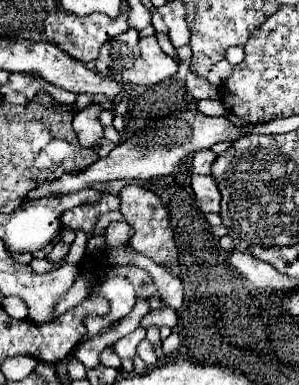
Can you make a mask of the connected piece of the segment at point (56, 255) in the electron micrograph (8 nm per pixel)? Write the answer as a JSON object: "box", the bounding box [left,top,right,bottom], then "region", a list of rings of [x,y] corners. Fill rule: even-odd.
{"box":[48,242,70,262],"region":[[[58,242],[58,244],[52,248],[52,252],[48,254],[48,260],[51,262],[59,262],[68,255],[69,250],[70,245],[63,242]]]}

